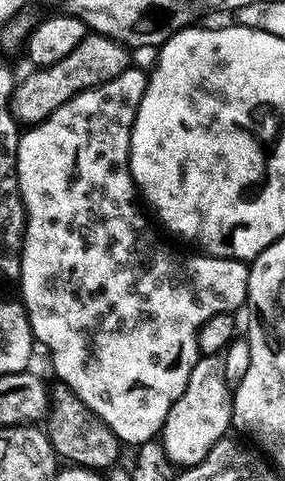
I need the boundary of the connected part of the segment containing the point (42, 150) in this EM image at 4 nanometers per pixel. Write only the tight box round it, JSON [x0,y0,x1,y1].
[17,67,249,447]

